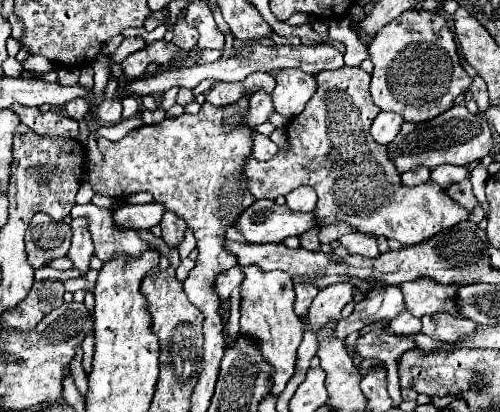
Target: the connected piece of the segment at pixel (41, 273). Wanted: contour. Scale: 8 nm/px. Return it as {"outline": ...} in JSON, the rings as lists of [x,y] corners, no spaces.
{"outline":[[[39,268],[35,270],[35,282],[43,282],[43,280],[69,280],[69,278],[77,278],[77,276],[83,276],[79,274],[79,270],[71,268],[71,270],[53,270],[53,268]]]}

